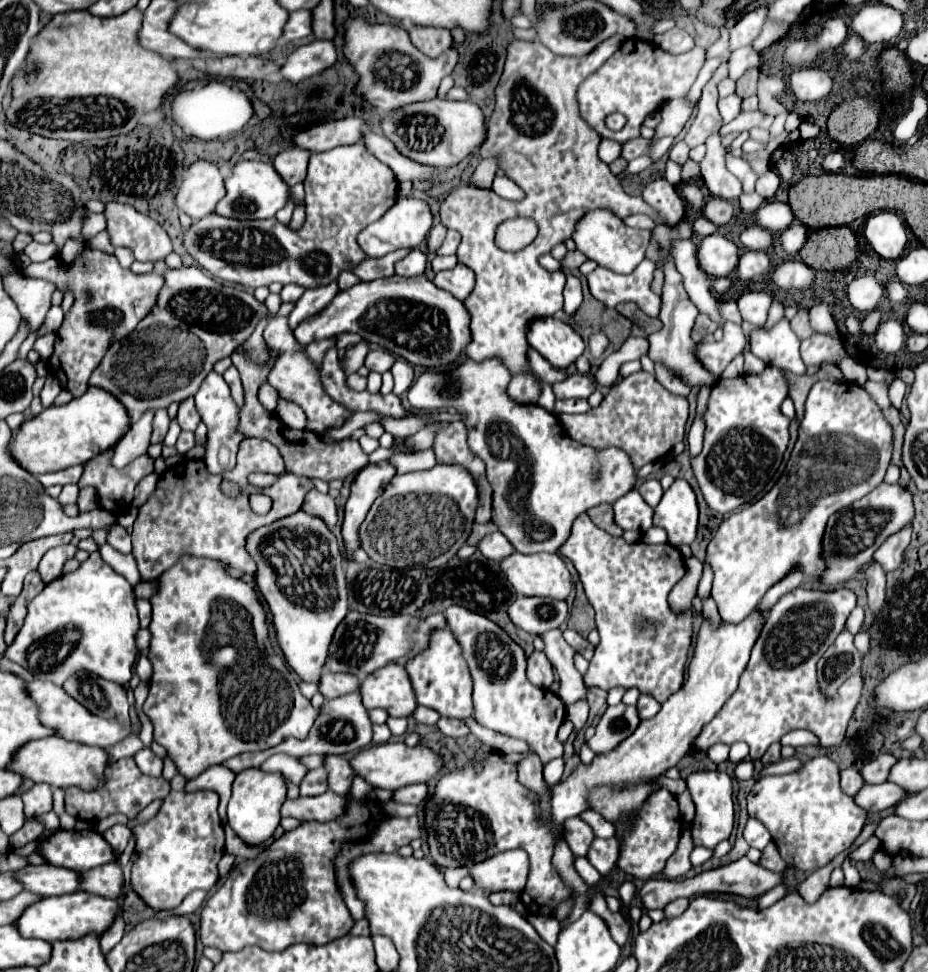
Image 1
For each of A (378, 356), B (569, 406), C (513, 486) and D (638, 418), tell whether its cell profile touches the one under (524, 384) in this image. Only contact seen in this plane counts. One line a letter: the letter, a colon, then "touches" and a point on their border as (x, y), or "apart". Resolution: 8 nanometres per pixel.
A: apart
B: apart
C: touches (513, 399)
D: apart

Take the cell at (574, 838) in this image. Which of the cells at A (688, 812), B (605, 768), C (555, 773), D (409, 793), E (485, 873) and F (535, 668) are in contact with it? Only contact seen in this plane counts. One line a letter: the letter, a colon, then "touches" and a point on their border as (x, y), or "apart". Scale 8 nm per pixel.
A: apart
B: touches (567, 819)
C: apart
D: apart
E: apart
F: apart

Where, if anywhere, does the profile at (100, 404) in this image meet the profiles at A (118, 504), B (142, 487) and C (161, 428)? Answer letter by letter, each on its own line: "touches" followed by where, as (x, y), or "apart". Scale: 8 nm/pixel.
A: touches (98, 454)
B: apart
C: apart

